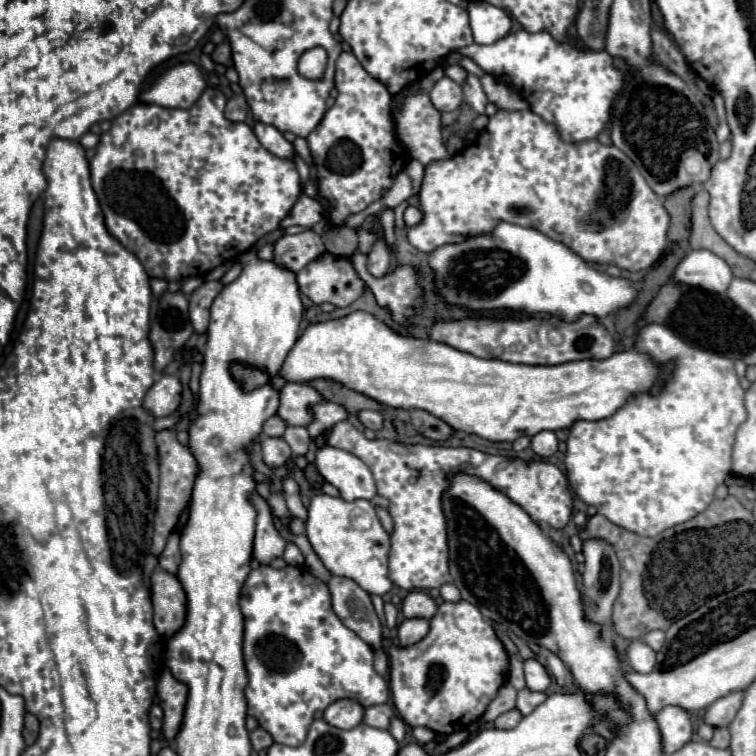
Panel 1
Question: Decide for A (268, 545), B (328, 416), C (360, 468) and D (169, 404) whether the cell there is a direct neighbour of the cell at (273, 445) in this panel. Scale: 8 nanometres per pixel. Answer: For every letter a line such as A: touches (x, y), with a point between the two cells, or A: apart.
A: apart
B: apart
C: apart
D: apart

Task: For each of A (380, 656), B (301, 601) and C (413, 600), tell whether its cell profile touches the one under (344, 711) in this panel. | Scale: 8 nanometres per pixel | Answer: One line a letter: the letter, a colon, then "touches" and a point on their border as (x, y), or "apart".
A: apart
B: touches (345, 698)
C: apart

